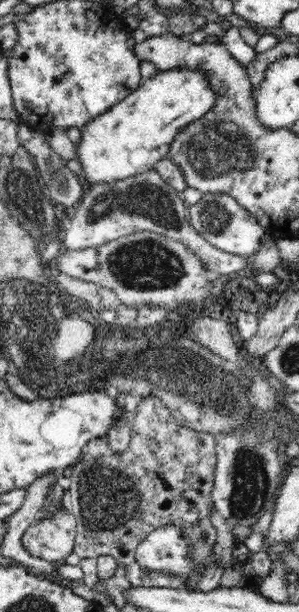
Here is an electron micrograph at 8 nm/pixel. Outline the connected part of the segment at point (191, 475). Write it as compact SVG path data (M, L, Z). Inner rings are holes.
M149 394L140 398L136 412L132 415L132 440L128 445L128 448L123 453L111 453L108 456L97 458L95 461L90 460L89 462L81 461L78 464L73 464L67 471L67 474L71 478L71 487L69 494L63 497L63 504L65 508L74 514L76 519L76 539L74 544L74 552L79 556L80 559L93 557L97 559L102 555L109 555L115 558L119 563L126 566L126 575L132 586L167 586L169 588L179 589L181 581L177 577L171 575L165 575L165 573L159 573L157 571L154 574L149 574L141 571L141 567L135 559L135 552L139 543L150 533L153 529L163 526L163 524L176 524L182 530L186 530L186 535L190 538L190 542L193 543L191 548L191 557L195 563L203 565L206 559L212 556L212 551L215 551L215 540L217 540L217 534L215 528L209 519L209 506L211 506L211 492L213 489L214 482L214 470L216 466L216 441L215 436L210 433L197 433L195 431L187 430L185 427L180 426L176 419L171 415L169 408L165 406L165 403L157 396Z

